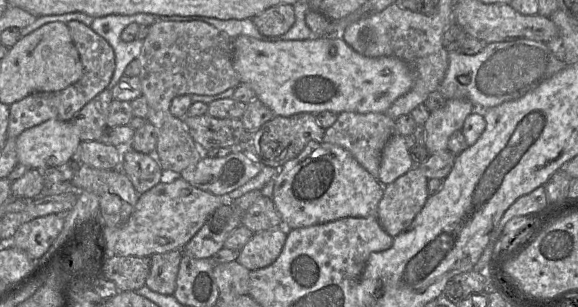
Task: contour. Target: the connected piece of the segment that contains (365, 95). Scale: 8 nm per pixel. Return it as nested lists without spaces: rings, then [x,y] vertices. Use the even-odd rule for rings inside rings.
[[[240,35],[233,39],[233,67],[240,83],[249,85],[256,98],[272,110],[275,116],[289,117],[301,113],[324,111],[386,113],[390,106],[413,86],[413,73],[396,57],[370,58],[353,50],[340,35],[307,40],[264,41]]]

